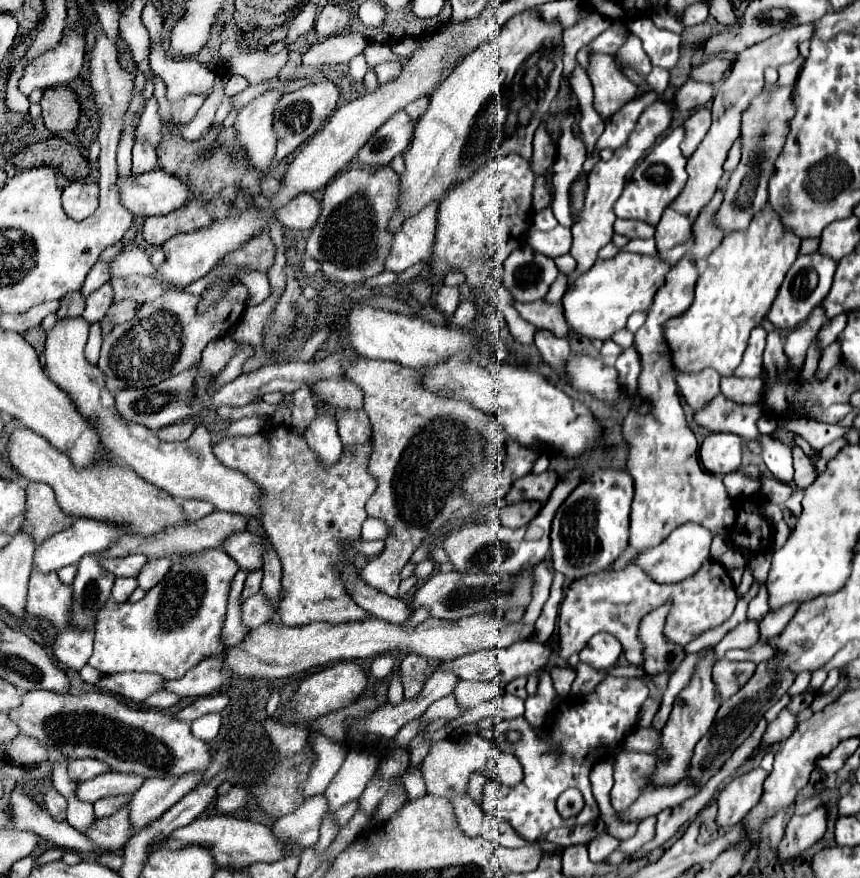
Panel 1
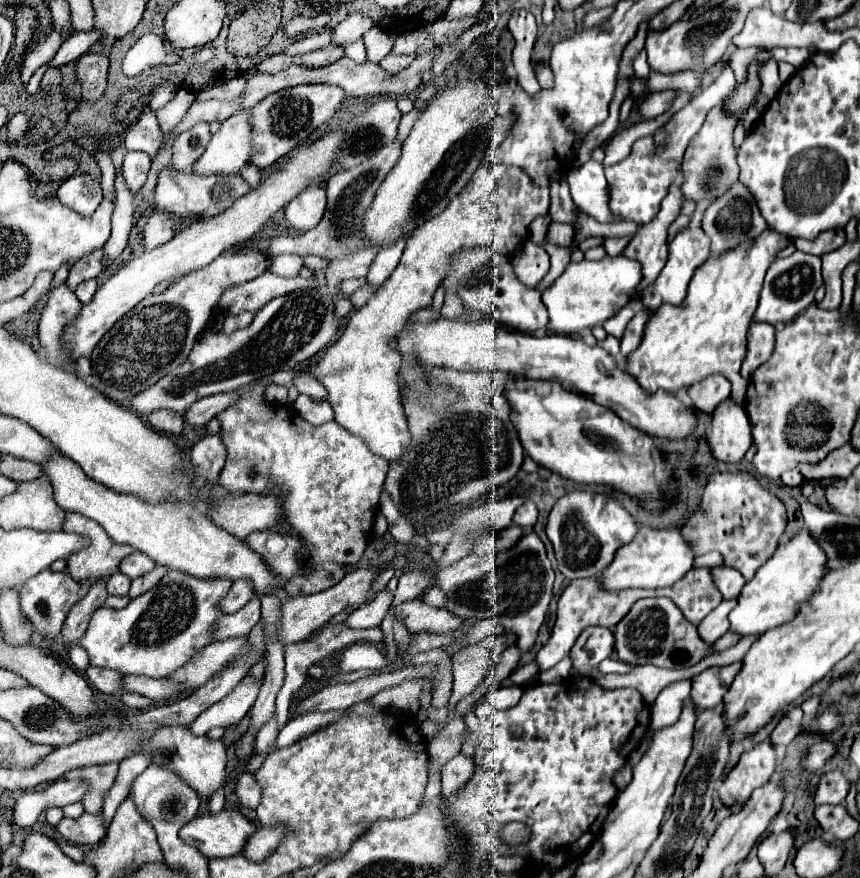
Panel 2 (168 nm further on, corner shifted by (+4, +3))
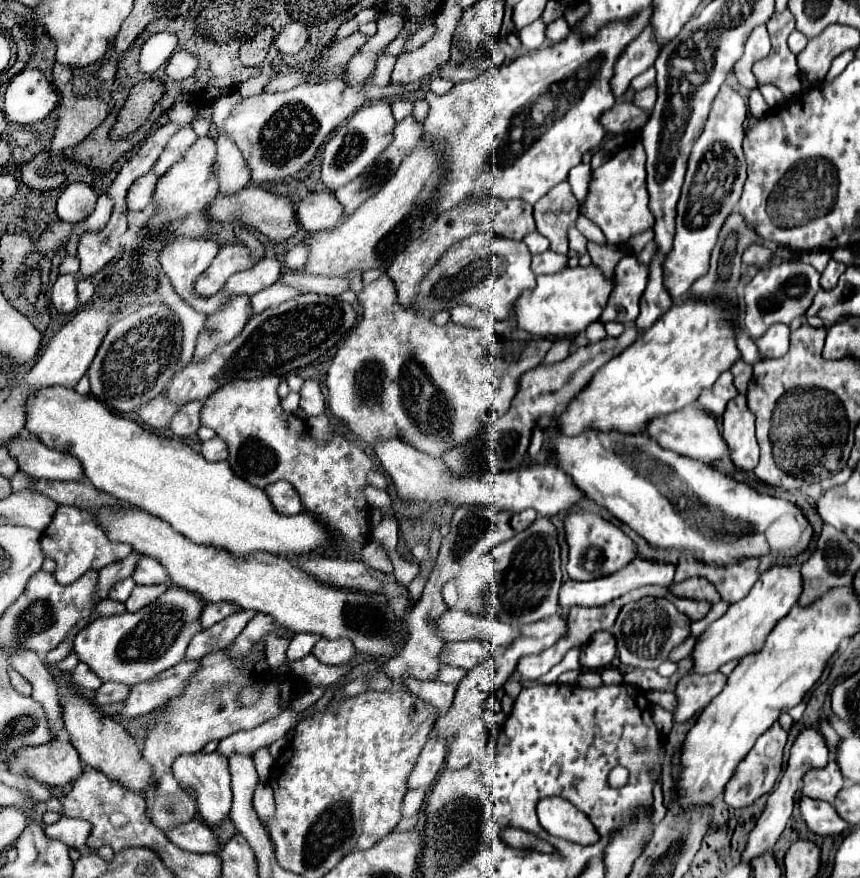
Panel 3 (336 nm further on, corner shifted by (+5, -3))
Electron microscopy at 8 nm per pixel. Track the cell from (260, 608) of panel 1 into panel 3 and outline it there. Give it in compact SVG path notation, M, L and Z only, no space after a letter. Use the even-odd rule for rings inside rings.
M241 610L217 622L215 626L197 632L189 642L185 660L199 660L213 650L229 646L239 636L239 632L245 628L245 624L253 618L253 614L255 610Z

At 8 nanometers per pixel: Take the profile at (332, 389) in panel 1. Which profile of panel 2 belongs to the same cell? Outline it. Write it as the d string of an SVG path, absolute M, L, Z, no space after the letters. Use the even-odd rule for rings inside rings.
M300 374L300 376L294 380L294 384L296 384L296 388L298 388L300 394L306 394L306 396L310 396L310 398L314 398L314 400L326 400L326 390L324 390L324 386L320 386L320 382L314 380L312 376Z

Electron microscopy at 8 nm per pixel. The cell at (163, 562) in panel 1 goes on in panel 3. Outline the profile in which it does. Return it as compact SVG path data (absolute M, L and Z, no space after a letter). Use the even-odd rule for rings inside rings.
M159 584L159 586L135 586L133 592L131 592L131 596L129 596L129 600L125 602L127 604L127 612L137 612L143 606L149 606L165 590L167 590L165 584Z

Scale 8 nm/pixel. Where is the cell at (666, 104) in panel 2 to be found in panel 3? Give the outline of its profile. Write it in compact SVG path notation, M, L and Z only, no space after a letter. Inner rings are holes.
M621 102L621 104L611 106L611 110L607 110L607 114L603 114L601 122L607 132L619 134L619 132L635 132L635 130L643 128L647 118L649 118L649 112L637 108L629 102Z

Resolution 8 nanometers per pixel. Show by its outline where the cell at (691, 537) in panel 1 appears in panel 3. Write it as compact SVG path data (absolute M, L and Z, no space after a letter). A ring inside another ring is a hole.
M637 556L627 568L611 574L611 576L603 576L591 582L577 582L577 580L567 580L561 586L559 592L559 606L561 608L573 608L573 606L603 606L607 602L613 602L615 598L639 588L639 586L647 586L647 584L659 584L659 586L669 586L673 584L673 576L675 576L675 566L671 564L659 564L659 562L651 562L645 556Z

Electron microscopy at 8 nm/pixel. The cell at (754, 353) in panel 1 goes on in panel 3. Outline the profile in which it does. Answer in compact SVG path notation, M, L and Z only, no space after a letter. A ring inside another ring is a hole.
M775 324L767 330L767 334L763 338L757 340L759 352L763 358L779 358L783 354L787 354L789 350L789 326L783 324Z

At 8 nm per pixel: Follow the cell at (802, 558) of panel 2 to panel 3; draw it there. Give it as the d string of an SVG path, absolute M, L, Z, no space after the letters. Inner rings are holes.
M773 566L767 572L763 572L759 580L755 582L755 586L751 588L751 592L743 600L731 604L727 612L697 638L691 652L693 664L689 672L699 674L699 676L711 674L711 672L717 672L723 664L731 660L739 660L759 650L767 634L771 634L771 630L775 628L775 624L783 616L787 616L789 610L797 604L803 590L799 570L801 570L799 566Z

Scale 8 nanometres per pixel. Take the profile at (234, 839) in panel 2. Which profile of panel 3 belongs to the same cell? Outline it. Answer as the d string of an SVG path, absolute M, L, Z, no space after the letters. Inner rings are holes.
M199 820L173 826L167 838L187 852L211 852L211 828Z

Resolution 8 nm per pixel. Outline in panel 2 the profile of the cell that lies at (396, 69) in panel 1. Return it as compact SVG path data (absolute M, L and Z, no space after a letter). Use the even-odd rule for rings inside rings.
M388 54L386 58L380 60L380 66L388 72L388 74L396 74L404 68L408 68L412 64L414 56L400 56L400 54Z

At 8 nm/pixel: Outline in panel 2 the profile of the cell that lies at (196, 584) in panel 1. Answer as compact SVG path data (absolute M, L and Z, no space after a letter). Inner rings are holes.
M170 570L156 588L132 598L126 608L98 608L80 646L88 652L92 666L118 670L122 674L168 678L196 652L216 640L214 626L222 616L218 604L230 586L232 580L196 580L196 576L188 576L186 572Z

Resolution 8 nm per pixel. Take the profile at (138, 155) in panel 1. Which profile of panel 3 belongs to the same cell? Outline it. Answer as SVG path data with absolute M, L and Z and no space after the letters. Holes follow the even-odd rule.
M153 172L149 174L143 174L141 178L137 178L129 192L127 192L127 206L129 210L137 212L137 210L145 210L151 202L151 194L155 190L155 182L157 182L157 176Z

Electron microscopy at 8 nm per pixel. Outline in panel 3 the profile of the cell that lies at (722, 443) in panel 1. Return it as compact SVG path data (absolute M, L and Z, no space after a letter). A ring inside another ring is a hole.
M739 394L727 404L721 434L729 444L731 460L743 470L753 470L759 462L759 446L755 438L755 416L747 406L747 398Z

